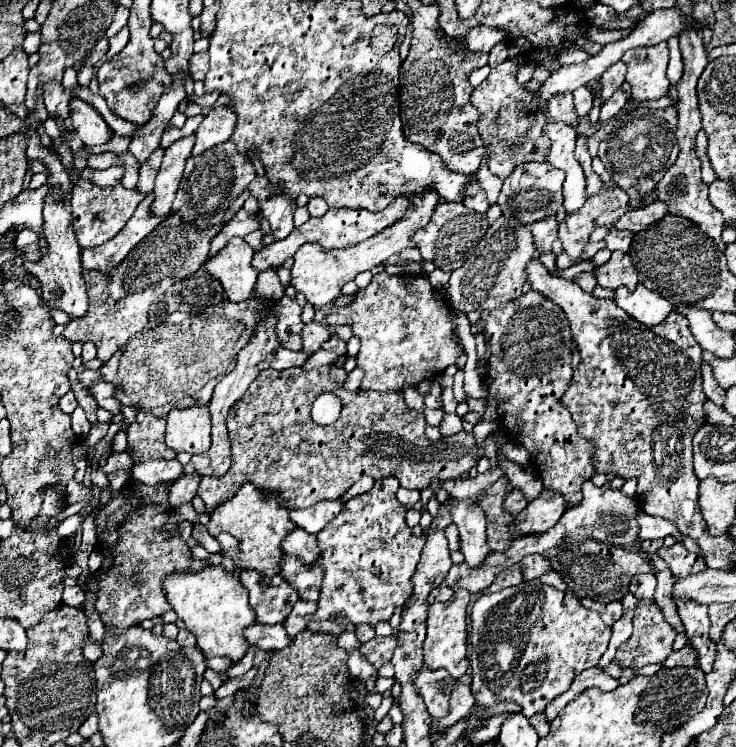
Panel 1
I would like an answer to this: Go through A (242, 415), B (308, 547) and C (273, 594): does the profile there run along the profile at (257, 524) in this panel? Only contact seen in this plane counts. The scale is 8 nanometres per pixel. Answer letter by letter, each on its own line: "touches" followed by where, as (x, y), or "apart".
A: touches (258, 492)
B: touches (283, 540)
C: touches (259, 572)

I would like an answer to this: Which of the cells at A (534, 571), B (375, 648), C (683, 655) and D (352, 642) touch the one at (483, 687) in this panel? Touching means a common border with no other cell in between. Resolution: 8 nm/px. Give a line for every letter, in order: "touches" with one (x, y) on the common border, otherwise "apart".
A: touches (530, 580)
B: apart
C: apart
D: apart

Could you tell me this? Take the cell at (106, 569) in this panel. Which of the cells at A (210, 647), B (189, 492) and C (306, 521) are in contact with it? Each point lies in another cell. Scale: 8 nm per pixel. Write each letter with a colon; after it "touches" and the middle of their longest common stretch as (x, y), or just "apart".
A: touches (175, 572)
B: touches (167, 499)
C: apart

